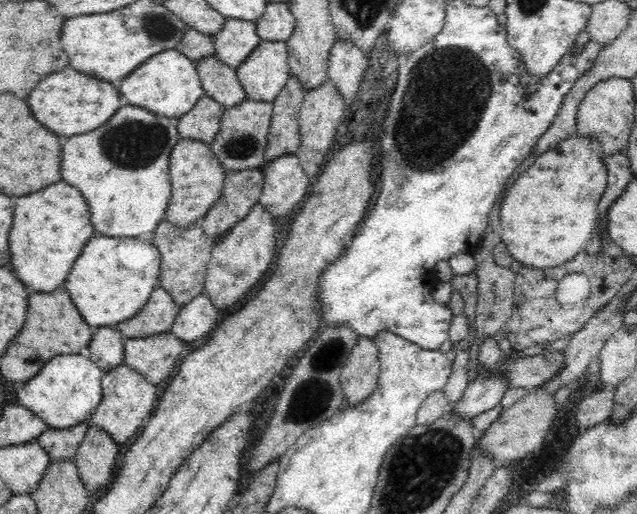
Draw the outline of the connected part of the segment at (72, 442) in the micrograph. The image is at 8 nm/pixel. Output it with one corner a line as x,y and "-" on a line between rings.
86,419
84,422
76,424
76,426
70,426
70,428
52,428
48,426
38,436
37,441
49,454
51,460
74,460
76,452
78,452
78,446
84,440
91,425
91,421

